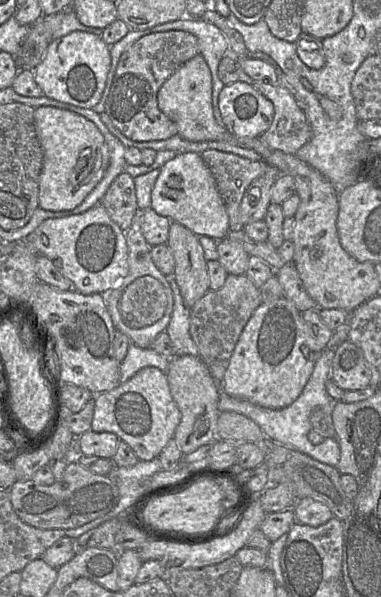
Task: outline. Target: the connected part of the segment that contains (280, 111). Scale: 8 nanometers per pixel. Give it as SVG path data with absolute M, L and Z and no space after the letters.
M254 80L252 86L274 106L272 123L259 138L271 148L295 154L312 136L304 111L289 89L279 81L270 84Z

